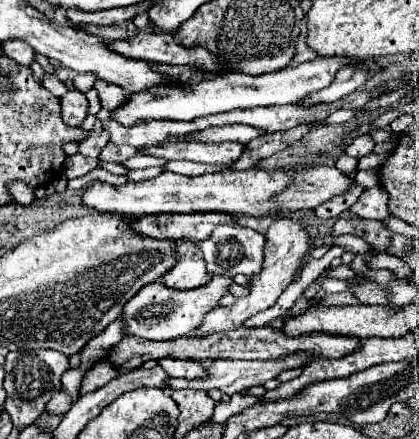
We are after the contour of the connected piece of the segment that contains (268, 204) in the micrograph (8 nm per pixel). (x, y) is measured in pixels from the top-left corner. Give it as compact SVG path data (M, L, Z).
M314 166L298 174L286 170L258 170L250 168L244 172L216 172L202 176L182 176L174 172L162 172L156 178L142 182L128 182L124 186L112 186L106 182L94 182L84 192L84 204L98 212L114 212L122 216L142 214L186 214L186 212L226 212L226 214L248 214L266 216L278 210L300 210L316 208L334 196L346 194L356 184L354 178L340 172L336 166Z

